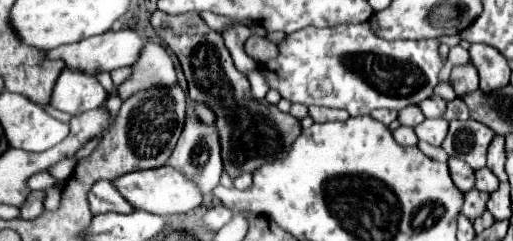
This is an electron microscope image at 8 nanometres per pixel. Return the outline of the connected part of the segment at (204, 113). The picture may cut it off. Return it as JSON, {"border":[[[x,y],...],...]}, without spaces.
{"border":[[[195,103],[193,113],[195,113],[195,115],[201,119],[201,123],[213,123],[213,121],[215,121],[213,111],[211,111],[207,105],[203,105],[203,103]]]}

